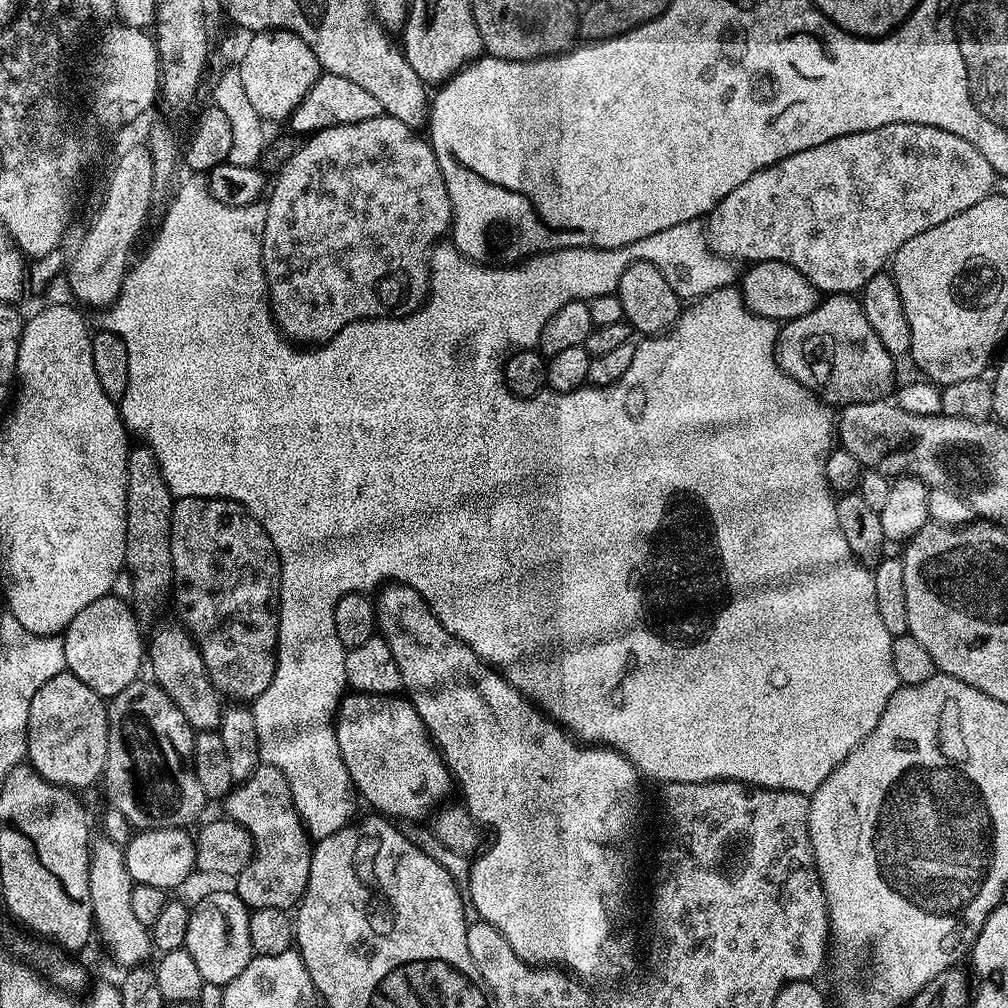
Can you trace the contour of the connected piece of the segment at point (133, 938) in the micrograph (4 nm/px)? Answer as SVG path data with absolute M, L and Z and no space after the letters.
M103 834L91 841L88 857L88 877L90 878L90 902L92 903L92 919L98 936L104 939L108 952L127 970L145 963L148 955L153 955L151 931L138 922L134 909L130 906L132 879L126 870L126 858L121 845L110 842Z

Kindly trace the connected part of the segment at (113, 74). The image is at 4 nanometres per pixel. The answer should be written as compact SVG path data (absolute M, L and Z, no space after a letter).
M112 26L100 48L100 57L92 64L96 81L92 84L92 108L104 124L128 124L136 120L160 93L160 55L156 41L143 28Z

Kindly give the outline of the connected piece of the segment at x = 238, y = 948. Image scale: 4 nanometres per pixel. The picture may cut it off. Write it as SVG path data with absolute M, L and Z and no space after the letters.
M235 891L212 892L204 896L195 905L191 905L189 914L189 926L186 928L184 949L194 958L198 970L206 984L226 985L254 958L250 946L250 911L242 898L237 896Z

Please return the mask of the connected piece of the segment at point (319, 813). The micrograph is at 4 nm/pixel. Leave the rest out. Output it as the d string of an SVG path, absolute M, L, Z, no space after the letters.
M192 178L188 184L188 188L192 192L181 192L180 190L173 195L167 212L159 223L161 225L160 233L156 236L156 242L145 256L144 261L137 268L135 265L129 271L120 296L112 304L111 309L103 313L103 327L116 332L118 338L122 338L122 342L126 342L126 354L130 354L130 382L126 382L126 394L118 401L124 427L128 429L129 433L136 435L137 432L138 435L144 436L143 443L158 458L158 466L162 470L162 476L166 478L166 486L171 490L173 497L216 496L219 500L235 500L262 525L270 542L274 542L274 550L280 559L280 613L278 614L278 638L276 639L276 669L270 686L266 686L266 690L262 690L262 694L257 700L251 701L250 707L254 714L254 726L258 730L261 761L282 770L282 774L290 786L294 806L304 823L304 829L308 831L308 835L313 841L326 838L352 823L357 815L356 800L358 804L358 796L352 787L352 779L346 770L346 762L338 750L338 738L336 737L336 709L339 708L341 699L345 695L346 684L338 676L336 680L335 674L332 673L334 606L346 594L351 592L372 594L389 582L405 584L416 590L430 606L430 610L438 618L438 622L442 622L442 626L446 626L446 630L450 630L450 634L454 634L459 640L466 642L466 646L470 646L470 650L474 650L474 654L478 654L478 658L482 658L491 668L495 668L500 675L504 676L506 682L510 682L510 686L517 688L545 716L555 720L561 728L575 736L577 741L589 746L616 749L635 766L641 777L648 779L649 776L652 780L660 780L661 785L737 780L740 784L753 784L755 788L777 788L783 792L811 794L816 792L818 786L822 786L822 782L826 782L826 778L830 778L832 771L868 737L870 730L874 730L874 726L878 726L878 718L882 718L882 710L886 710L886 702L890 702L890 698L894 698L894 694L902 685L898 674L894 674L893 636L890 634L890 630L886 630L886 625L883 624L882 618L878 614L878 597L874 594L872 572L862 562L858 562L858 558L854 558L854 554L850 554L850 546L846 543L842 529L838 527L836 496L826 482L826 458L832 452L836 438L836 420L833 411L820 397L813 394L806 386L802 386L802 382L798 382L790 373L780 367L776 361L777 321L762 318L748 309L739 291L733 287L738 280L737 265L724 256L714 254L714 250L710 250L704 237L704 224L700 220L678 222L678 226L658 230L658 234L638 238L638 242L630 242L626 246L614 248L611 251L613 254L624 254L626 250L630 250L630 263L633 264L637 260L638 262L650 262L650 266L658 266L658 270L662 270L662 278L666 278L666 282L670 282L670 290L674 290L674 294L680 297L681 301L688 302L688 300L698 299L699 296L704 297L697 304L690 305L689 308L687 305L681 311L675 325L667 332L641 339L636 344L636 353L634 359L630 361L630 367L627 368L626 374L622 374L622 378L618 378L618 382L603 386L585 386L572 393L545 390L539 392L537 396L527 397L516 396L504 385L504 361L521 346L539 345L542 326L546 326L549 318L556 313L552 308L552 300L568 300L566 256L555 255L560 254L560 248L536 256L536 266L528 270L523 262L517 263L515 266L475 264L474 261L467 260L450 242L437 243L436 247L432 249L428 262L430 273L428 299L417 312L411 312L408 316L359 320L346 326L326 344L312 346L307 350L298 350L297 345L280 331L276 318L272 314L272 301L268 298L268 283L262 263L262 236L266 226L267 207L260 202L246 206L223 205L222 202L216 201L211 196L201 181L199 184L196 180L199 179Z

